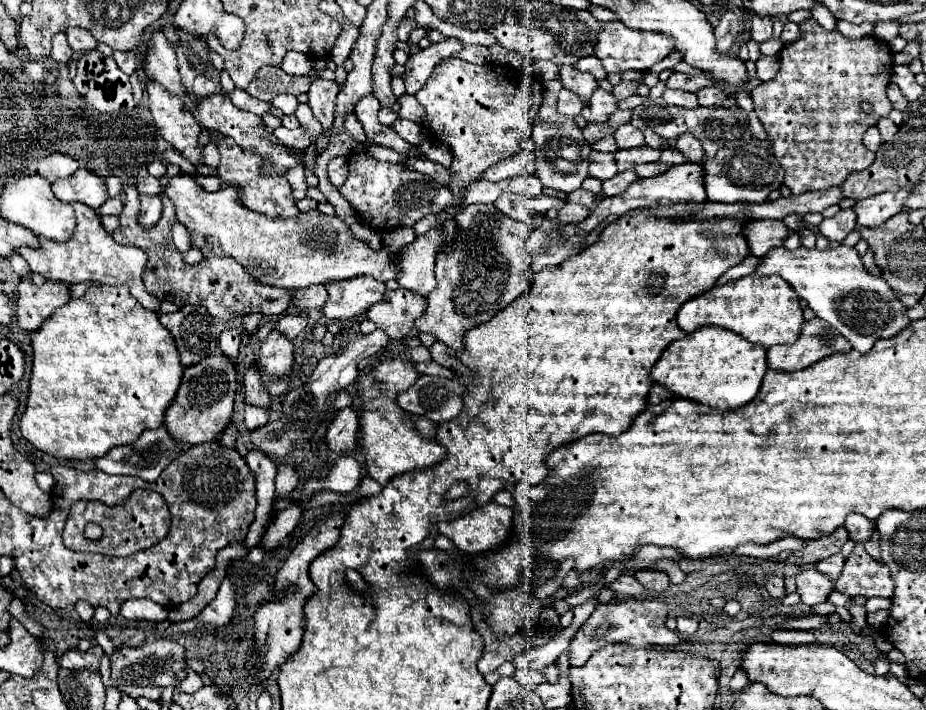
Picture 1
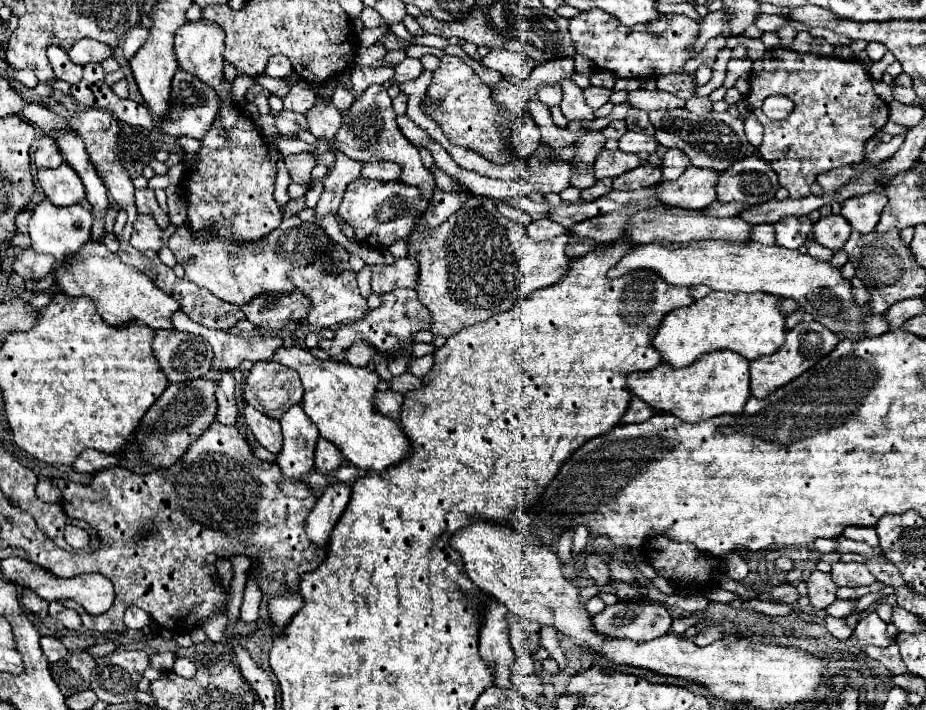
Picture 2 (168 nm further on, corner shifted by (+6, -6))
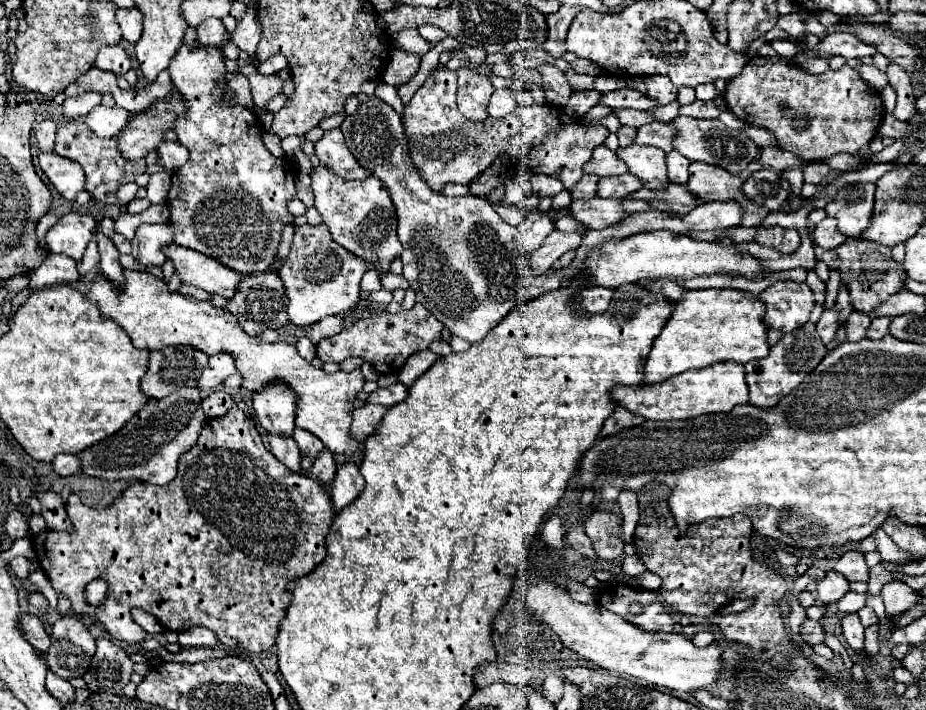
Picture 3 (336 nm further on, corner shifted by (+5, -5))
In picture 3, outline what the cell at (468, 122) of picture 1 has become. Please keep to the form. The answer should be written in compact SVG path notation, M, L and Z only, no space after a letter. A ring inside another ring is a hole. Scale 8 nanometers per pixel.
M461 67L457 69L459 87L457 87L457 105L459 111L471 121L485 121L487 119L487 103L493 95L493 87L487 77Z

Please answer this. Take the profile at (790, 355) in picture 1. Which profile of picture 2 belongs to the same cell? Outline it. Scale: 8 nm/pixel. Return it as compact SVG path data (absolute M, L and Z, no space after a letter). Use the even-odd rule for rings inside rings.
M800 322L800 324L796 324L786 334L786 340L784 340L784 344L780 346L780 350L776 354L750 362L750 392L752 392L752 396L756 396L760 400L768 398L772 392L776 392L778 388L790 384L794 378L798 378L808 368L812 368L820 358L830 354L836 344L838 344L836 334L832 334L820 322L810 322L810 324L808 322Z

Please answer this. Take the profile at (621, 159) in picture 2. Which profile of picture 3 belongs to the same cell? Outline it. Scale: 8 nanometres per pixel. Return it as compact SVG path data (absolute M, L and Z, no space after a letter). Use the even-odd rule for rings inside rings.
M605 145L597 147L593 151L591 161L583 167L585 173L593 173L599 177L611 177L611 175L623 175L627 173L625 161L621 161L613 151L609 151Z

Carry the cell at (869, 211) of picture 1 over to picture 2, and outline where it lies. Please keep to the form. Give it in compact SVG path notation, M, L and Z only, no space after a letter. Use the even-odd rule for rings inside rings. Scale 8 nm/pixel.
M868 192L868 194L852 196L844 200L840 214L848 220L852 230L864 234L874 230L886 204L888 204L888 198L884 198L882 192Z

